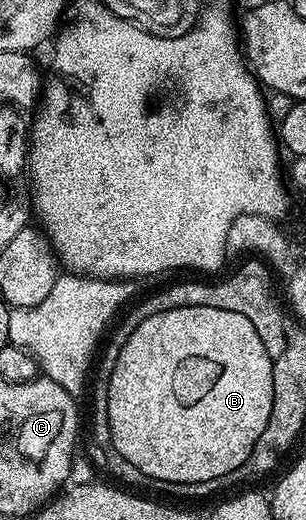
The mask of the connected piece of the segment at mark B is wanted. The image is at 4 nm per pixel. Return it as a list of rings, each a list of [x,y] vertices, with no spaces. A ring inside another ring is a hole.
[[[179,307],[146,317],[146,321],[142,321],[142,325],[138,325],[138,329],[130,337],[126,337],[126,345],[122,345],[118,353],[118,361],[114,361],[114,373],[110,373],[108,424],[112,434],[112,448],[122,457],[126,457],[126,461],[130,461],[134,469],[141,471],[145,480],[157,479],[161,485],[170,483],[187,485],[211,481],[230,473],[231,470],[238,469],[250,457],[255,442],[262,436],[263,429],[270,421],[274,398],[273,360],[266,345],[262,345],[262,337],[258,337],[258,329],[254,329],[254,325],[250,325],[250,317],[242,317],[242,313],[213,307]]]

